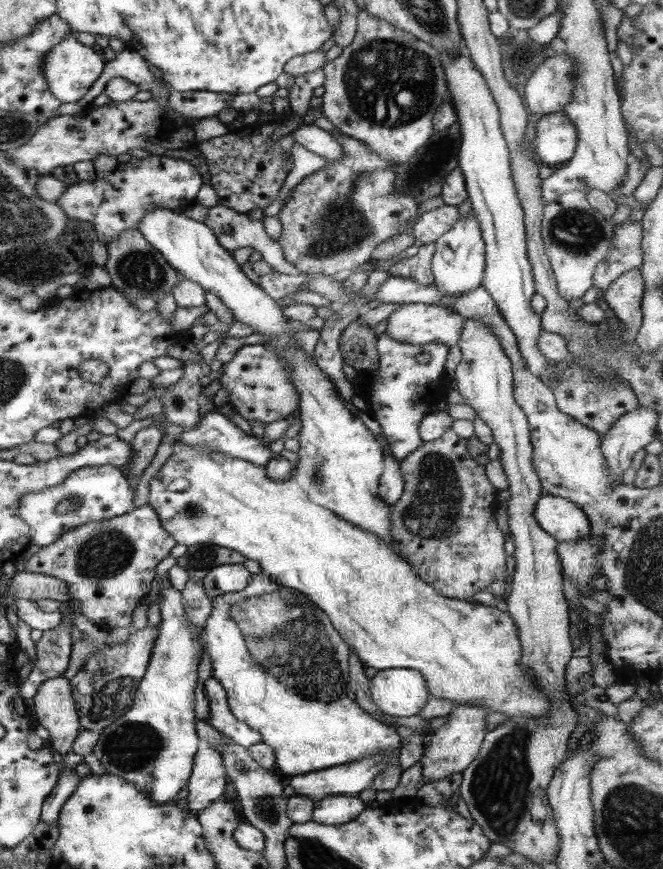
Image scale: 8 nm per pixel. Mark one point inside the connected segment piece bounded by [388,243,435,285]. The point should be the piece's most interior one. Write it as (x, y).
(418, 267)

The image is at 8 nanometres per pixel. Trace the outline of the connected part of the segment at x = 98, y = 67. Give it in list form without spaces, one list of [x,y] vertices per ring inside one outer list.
[[[71,33],[47,52],[43,60],[42,74],[48,82],[48,90],[56,96],[57,100],[60,100],[62,104],[78,103],[88,94],[90,87],[98,81],[106,63],[107,60],[103,58],[103,55],[98,54],[93,47],[80,43]]]

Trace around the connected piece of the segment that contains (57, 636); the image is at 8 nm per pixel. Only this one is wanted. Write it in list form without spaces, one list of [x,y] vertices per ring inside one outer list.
[[[68,614],[63,616],[60,628],[44,631],[36,647],[38,657],[33,663],[33,670],[28,678],[18,683],[19,696],[24,700],[36,695],[41,682],[63,676],[68,668],[73,645],[72,636],[68,631],[74,627],[74,620]]]

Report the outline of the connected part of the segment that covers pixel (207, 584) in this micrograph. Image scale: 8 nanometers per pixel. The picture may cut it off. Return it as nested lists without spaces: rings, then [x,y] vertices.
[[[224,564],[211,569],[202,578],[204,591],[214,601],[216,597],[230,593],[240,592],[248,587],[252,574],[243,564]]]

